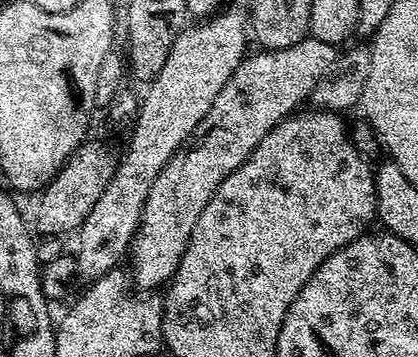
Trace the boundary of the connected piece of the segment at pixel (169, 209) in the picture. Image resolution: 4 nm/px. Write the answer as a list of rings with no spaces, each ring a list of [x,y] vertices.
[[[312,36],[286,50],[258,49],[256,53],[250,53],[235,68],[219,96],[215,96],[215,104],[211,104],[207,116],[199,120],[193,135],[175,157],[167,160],[159,176],[155,176],[155,184],[151,184],[141,227],[131,247],[131,278],[138,291],[156,291],[156,286],[164,287],[172,279],[191,240],[191,232],[195,232],[195,224],[219,184],[252,156],[267,132],[294,113],[300,102],[312,99],[315,84],[331,72],[339,57],[337,46]]]

